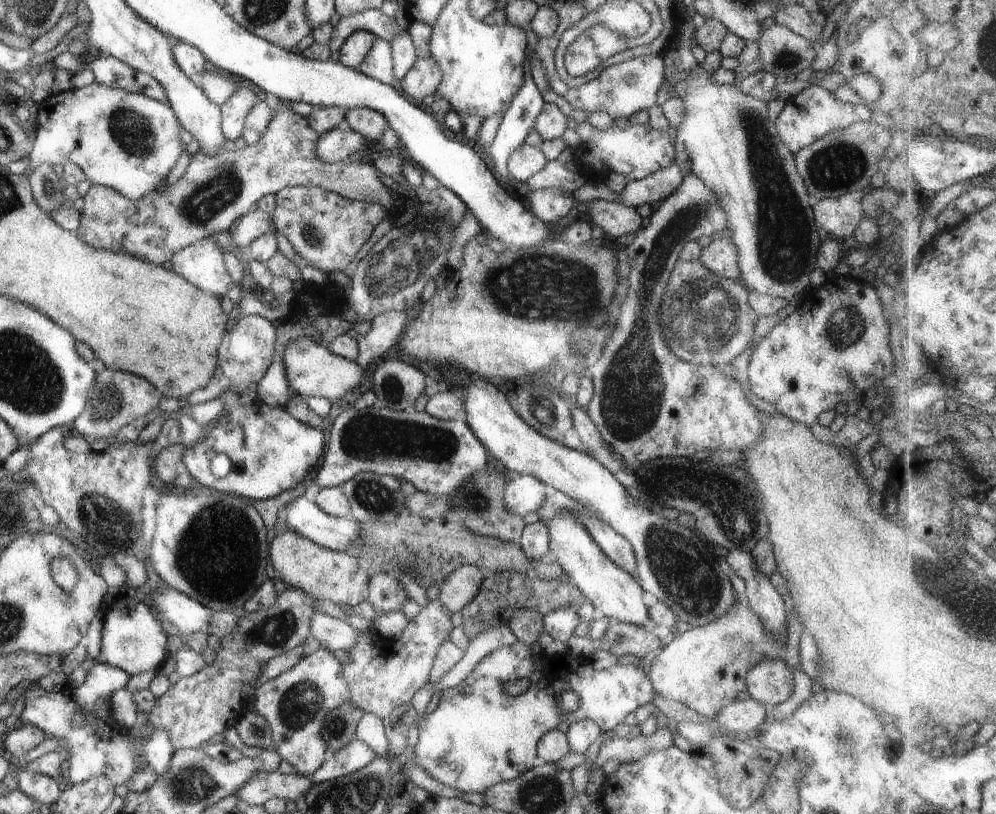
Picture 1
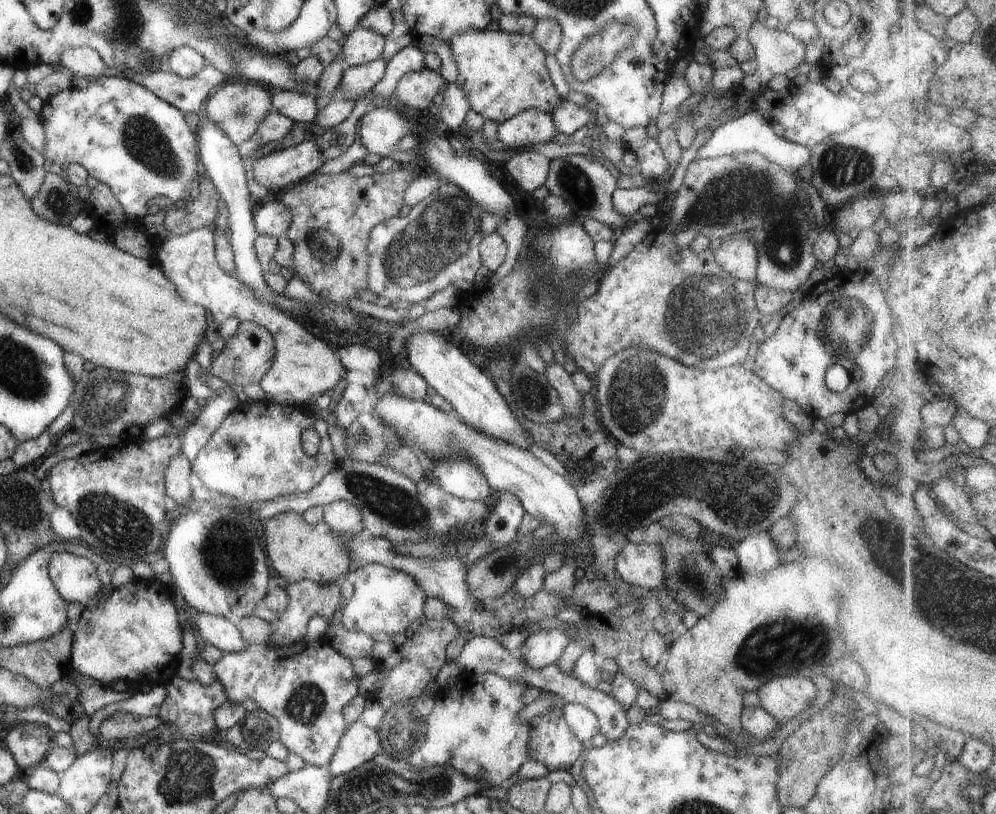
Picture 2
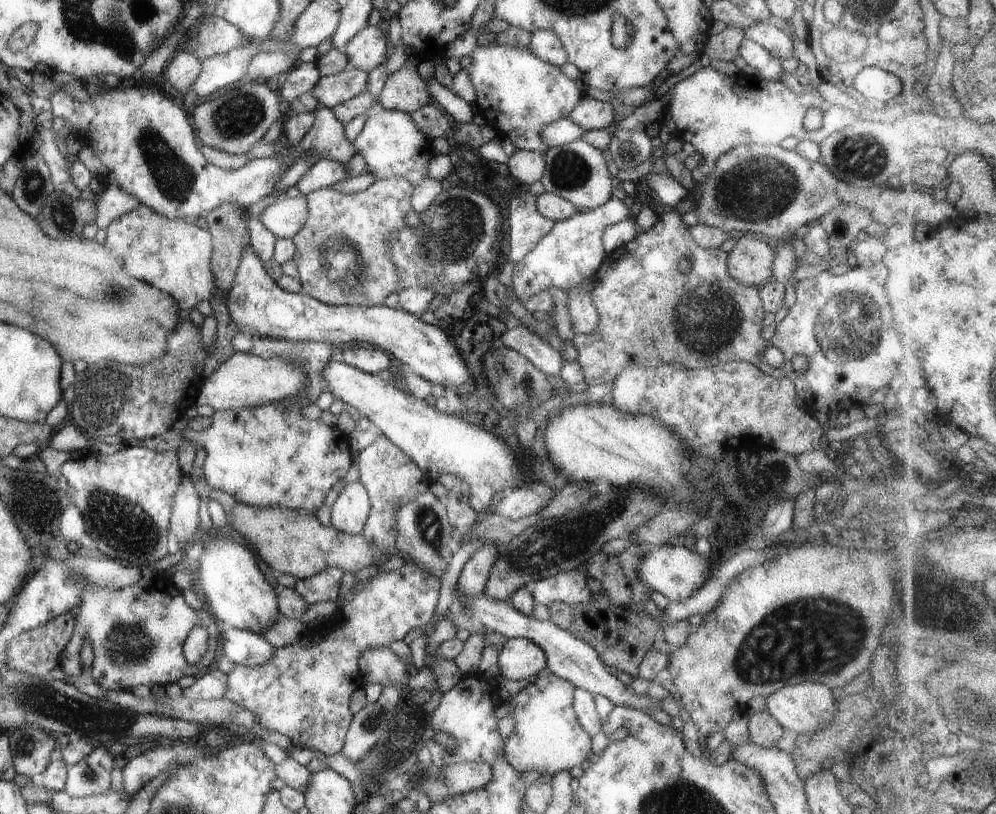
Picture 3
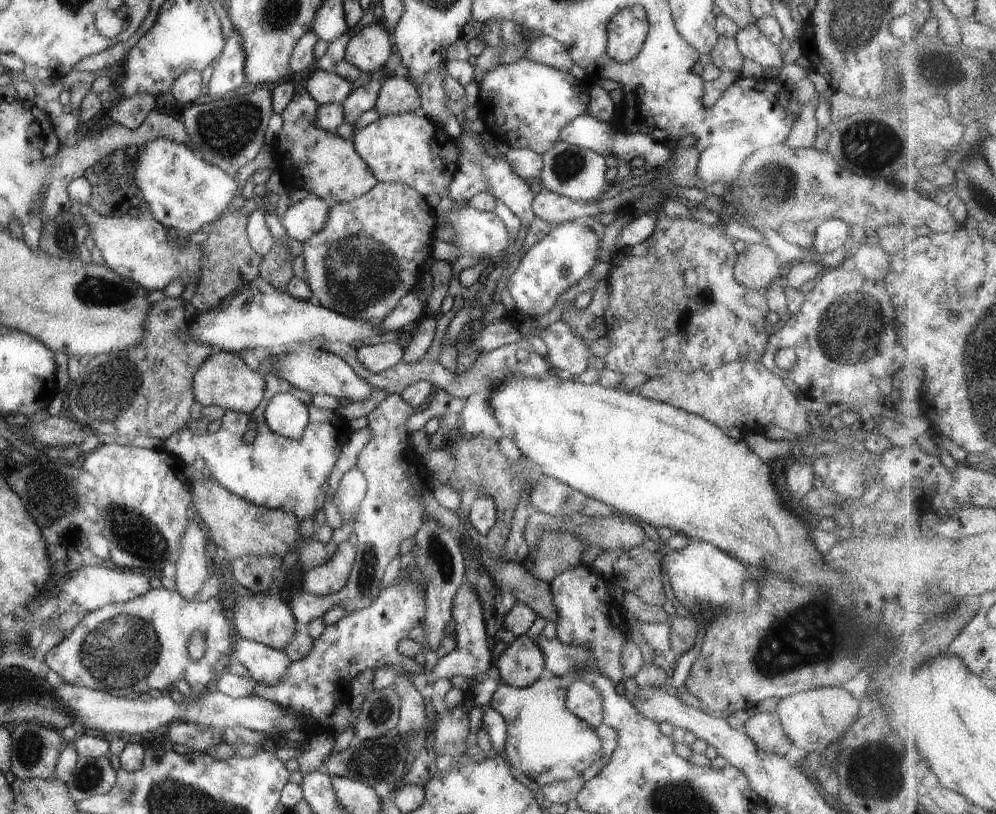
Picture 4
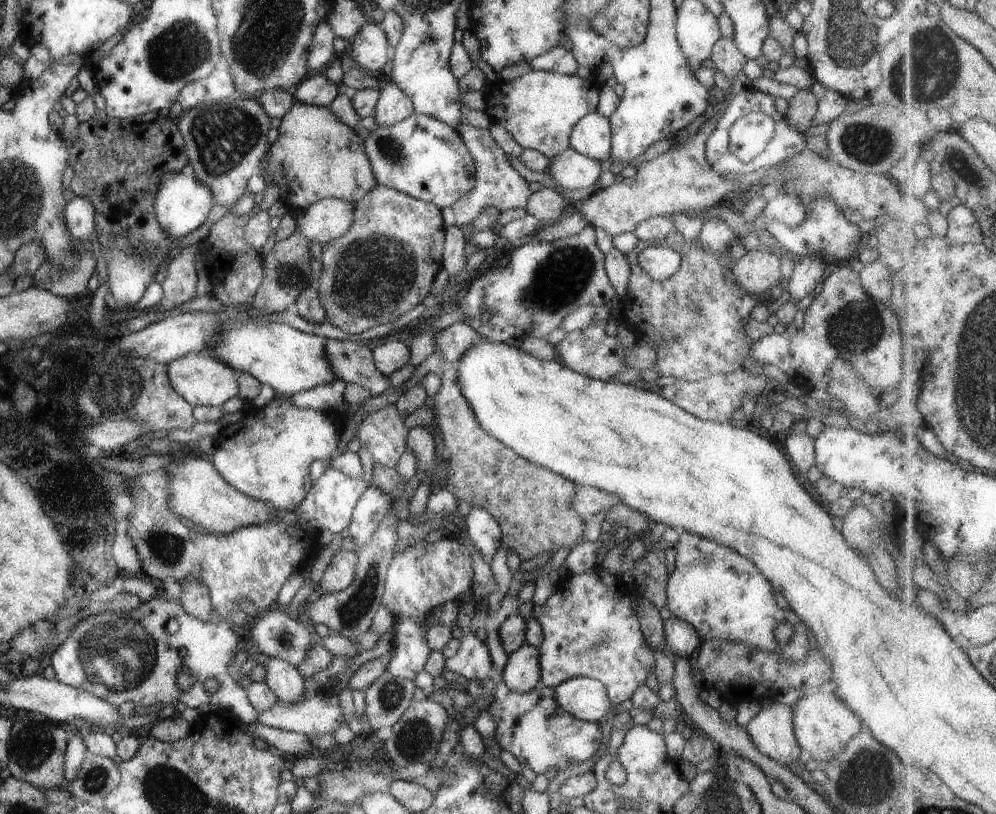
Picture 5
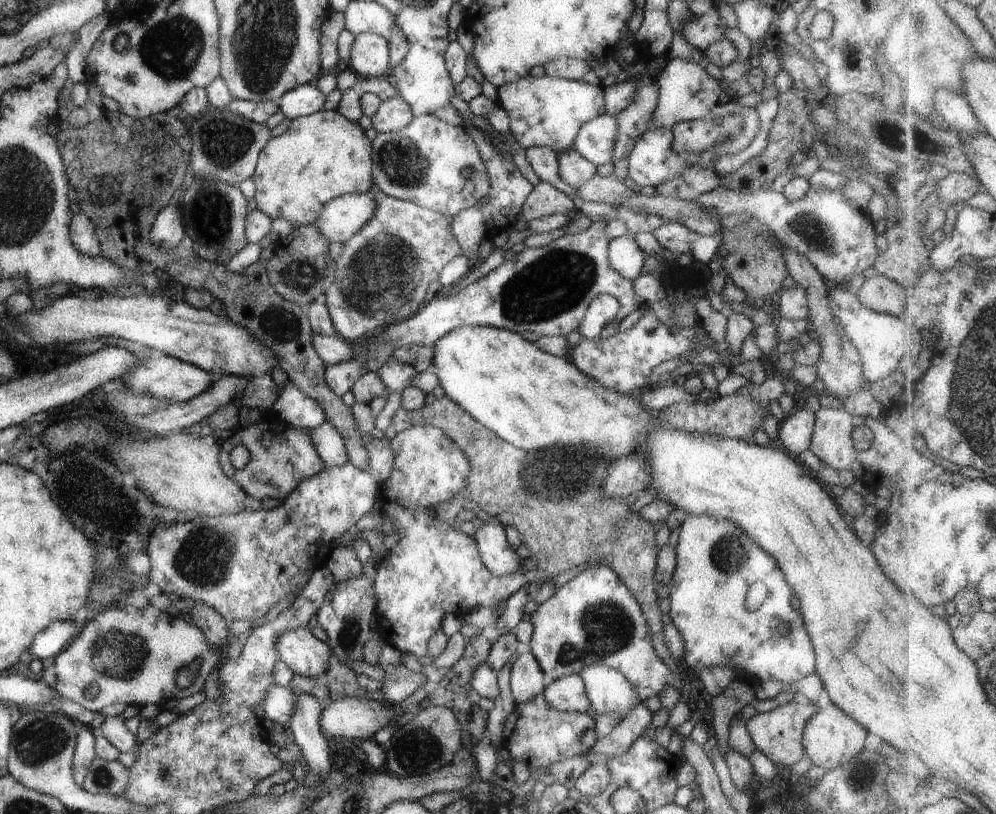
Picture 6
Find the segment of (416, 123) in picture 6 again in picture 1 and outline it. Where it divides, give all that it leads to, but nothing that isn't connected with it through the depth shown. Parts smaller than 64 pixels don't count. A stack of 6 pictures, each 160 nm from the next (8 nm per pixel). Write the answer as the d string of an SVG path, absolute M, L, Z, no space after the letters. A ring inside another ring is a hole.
M350 108L344 116L347 128L358 132L370 142L380 142L383 130L388 126L379 112L368 108Z

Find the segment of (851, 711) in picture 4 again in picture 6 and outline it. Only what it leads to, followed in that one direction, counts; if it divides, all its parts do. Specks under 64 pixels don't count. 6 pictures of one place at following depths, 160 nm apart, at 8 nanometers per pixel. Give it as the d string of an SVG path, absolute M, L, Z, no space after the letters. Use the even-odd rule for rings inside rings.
M827 704L823 708L817 707L816 712L809 716L801 740L804 756L827 772L852 760L865 745L867 736L867 732L851 716L844 714L837 706Z

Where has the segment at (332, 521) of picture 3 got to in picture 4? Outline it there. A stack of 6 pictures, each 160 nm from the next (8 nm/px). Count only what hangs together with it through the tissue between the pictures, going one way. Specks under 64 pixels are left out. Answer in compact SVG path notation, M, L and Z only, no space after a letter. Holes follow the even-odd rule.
M355 465L343 473L331 496L333 506L337 508L337 512L340 514L341 525L355 510L358 510L366 488L367 483L364 474Z

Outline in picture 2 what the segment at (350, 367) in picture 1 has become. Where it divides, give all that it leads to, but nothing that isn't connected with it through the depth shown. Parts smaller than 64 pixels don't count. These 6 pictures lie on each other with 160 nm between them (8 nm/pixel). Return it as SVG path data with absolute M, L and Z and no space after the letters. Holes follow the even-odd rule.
M201 227L180 235L168 235L160 229L154 235L157 247L150 250L148 260L163 273L177 295L212 314L214 324L222 323L227 317L235 317L240 323L252 322L268 330L273 339L274 353L269 368L258 381L265 399L276 405L297 407L311 396L331 392L346 371L334 352L303 325L277 309L260 303L232 274L222 271L214 257L212 231L213 228Z

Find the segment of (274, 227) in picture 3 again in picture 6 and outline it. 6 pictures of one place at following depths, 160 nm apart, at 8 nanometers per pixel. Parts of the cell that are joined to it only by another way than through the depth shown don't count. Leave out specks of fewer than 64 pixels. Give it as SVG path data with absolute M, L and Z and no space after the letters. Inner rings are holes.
M371 190L365 194L337 196L325 202L319 216L313 220L317 234L329 243L341 243L361 230L375 212L375 204L369 194Z

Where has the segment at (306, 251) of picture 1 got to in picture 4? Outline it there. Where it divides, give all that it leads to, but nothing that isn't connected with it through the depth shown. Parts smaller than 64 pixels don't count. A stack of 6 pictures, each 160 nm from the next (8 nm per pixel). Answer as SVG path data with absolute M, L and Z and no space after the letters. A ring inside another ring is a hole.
M377 181L373 185L373 188L370 188L357 198L351 199L350 201L339 201L338 203L332 202L332 207L329 209L325 226L323 226L319 232L316 232L313 236L310 236L306 241L302 242L302 251L300 254L304 260L304 270L306 272L305 280L311 291L308 301L311 302L311 304L325 307L337 314L353 317L354 319L363 319L372 321L373 323L382 321L385 316L395 308L399 299L408 292L411 292L418 284L421 274L423 274L422 269L428 264L428 261L434 260L431 255L431 242L433 242L437 230L438 226L436 225L436 216L433 208L431 208L426 203L426 200L421 195L418 195L411 187L401 183Z

